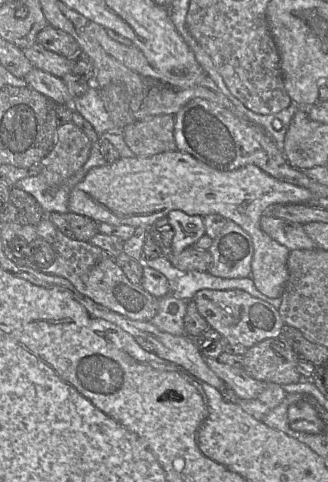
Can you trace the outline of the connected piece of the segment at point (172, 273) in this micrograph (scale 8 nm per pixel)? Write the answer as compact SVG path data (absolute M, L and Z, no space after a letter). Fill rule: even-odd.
M166 254L153 260L143 260L143 264L144 266L154 268L166 276L169 282L171 295L187 302L194 300L195 294L202 289L240 289L272 305L277 310L281 306L281 298L270 298L262 294L255 287L251 276L245 278L221 278L207 271L182 271L172 265Z

